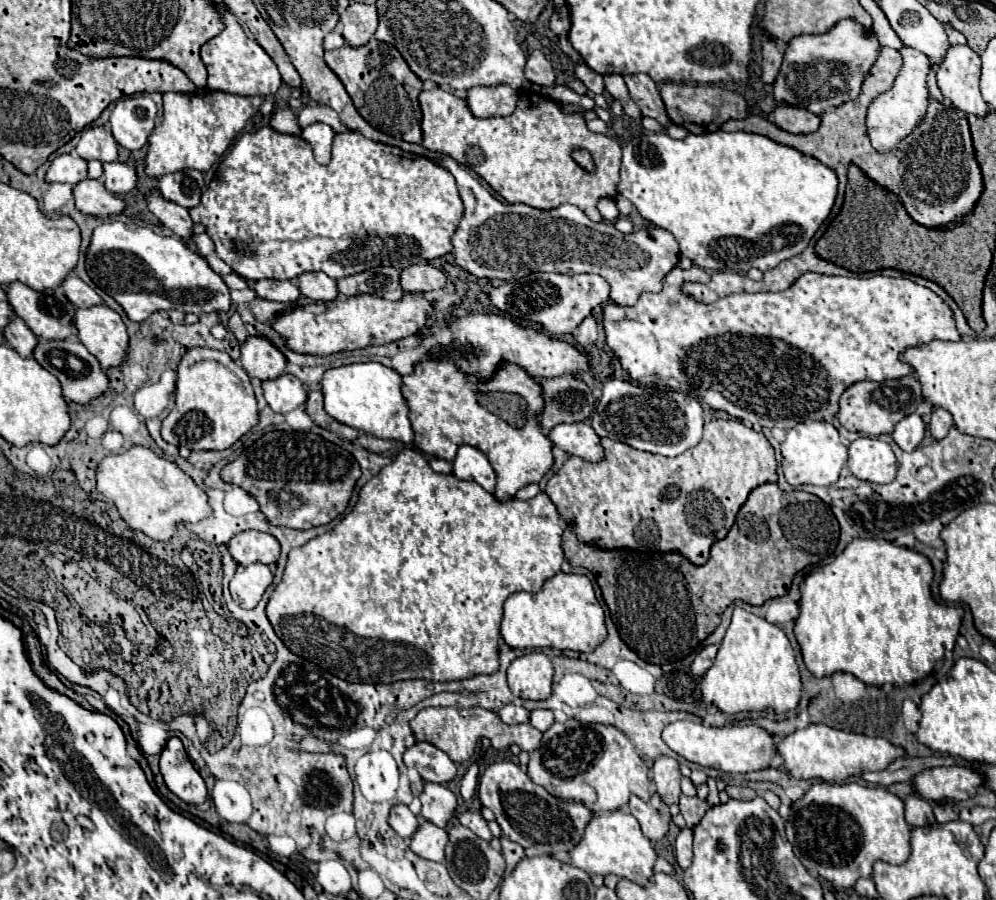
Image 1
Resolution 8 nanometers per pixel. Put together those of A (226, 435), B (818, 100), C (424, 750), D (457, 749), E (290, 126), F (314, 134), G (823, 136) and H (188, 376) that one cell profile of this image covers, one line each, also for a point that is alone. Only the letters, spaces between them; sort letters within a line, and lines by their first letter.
A H
B
C
D
E
F
G

